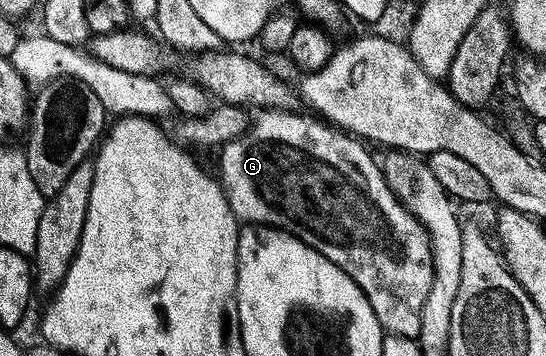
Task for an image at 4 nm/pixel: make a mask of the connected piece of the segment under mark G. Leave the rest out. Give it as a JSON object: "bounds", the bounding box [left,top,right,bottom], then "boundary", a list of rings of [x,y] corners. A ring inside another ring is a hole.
{"bounds":[218,111,434,340],"boundary":[[[261,111],[260,120],[253,119],[240,139],[219,149],[218,179],[230,210],[237,221],[283,228],[318,250],[318,254],[330,258],[330,262],[350,274],[362,294],[366,294],[385,333],[416,340],[420,334],[420,311],[426,302],[426,294],[430,294],[434,274],[427,230],[391,192],[377,157],[372,157],[359,139],[323,119],[300,115],[299,111]]]}

